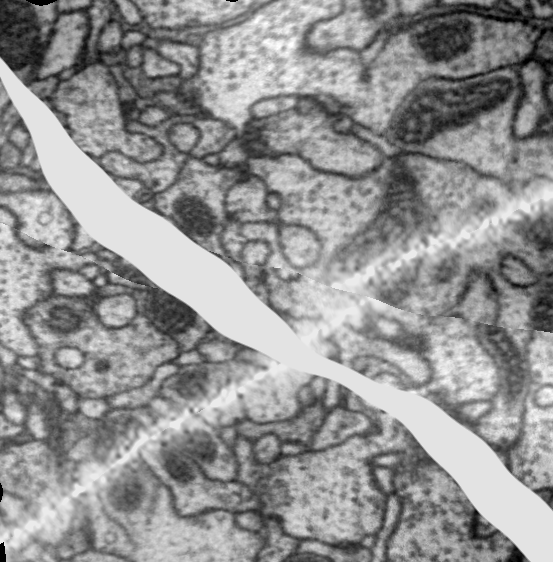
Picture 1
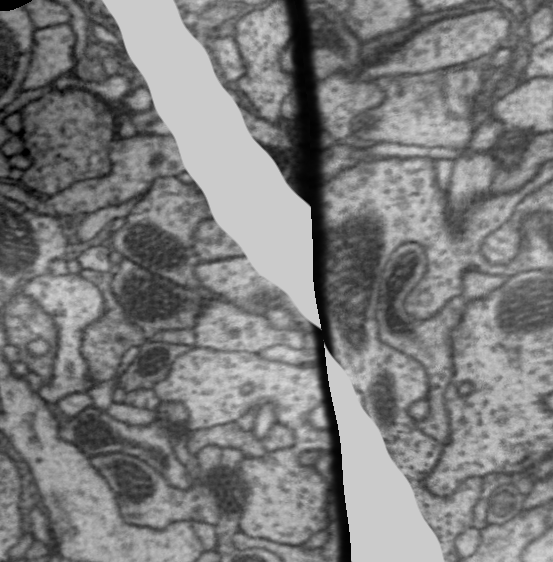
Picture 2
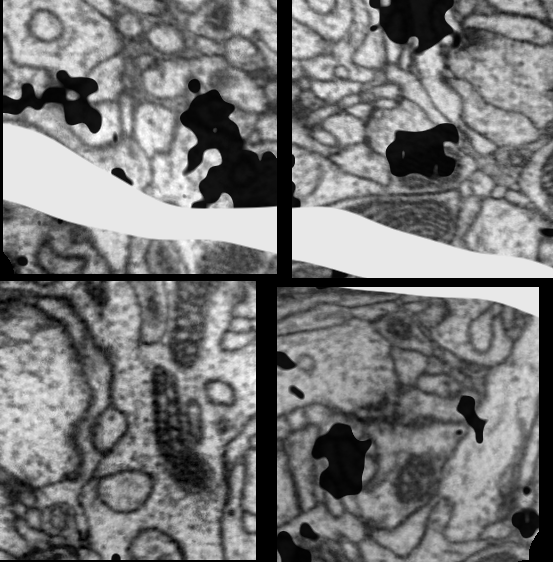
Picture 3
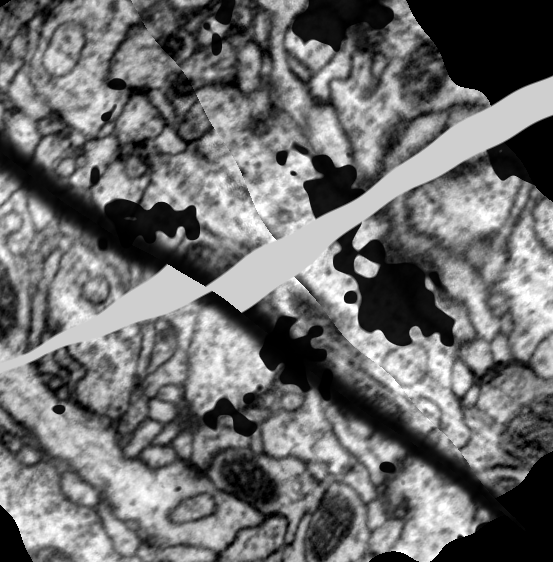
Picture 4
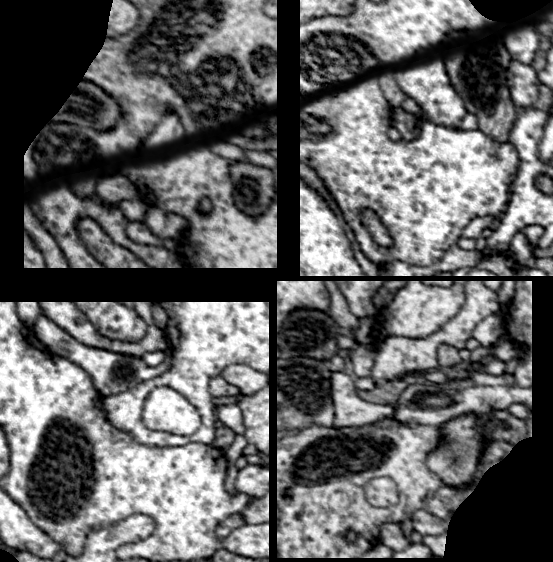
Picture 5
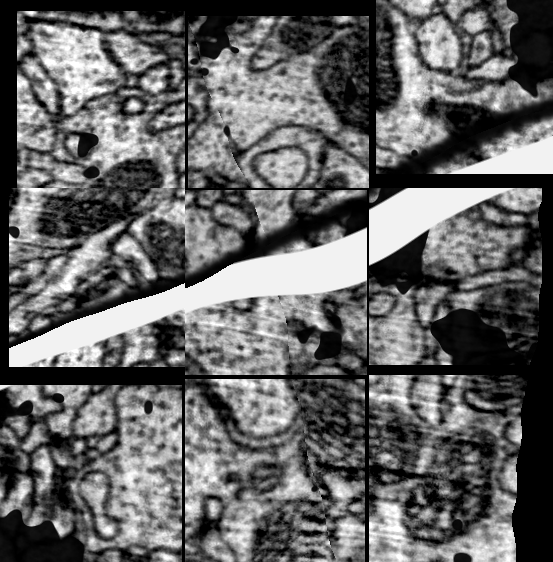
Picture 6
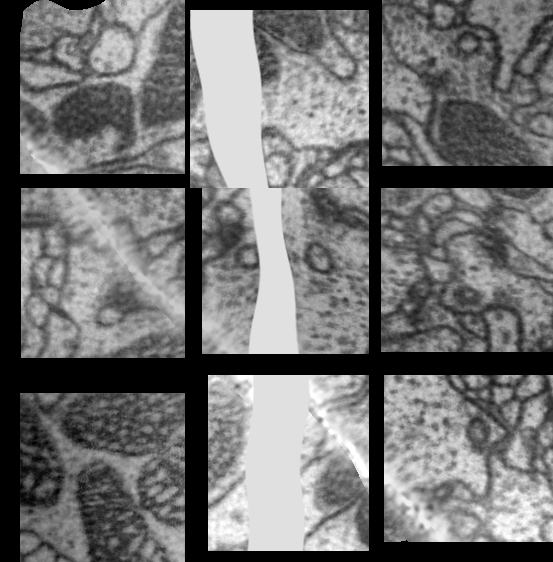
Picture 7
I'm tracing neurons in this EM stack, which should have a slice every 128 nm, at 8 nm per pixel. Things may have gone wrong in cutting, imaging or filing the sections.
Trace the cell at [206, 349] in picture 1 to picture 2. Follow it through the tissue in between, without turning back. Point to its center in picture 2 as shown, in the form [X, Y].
[186, 338]

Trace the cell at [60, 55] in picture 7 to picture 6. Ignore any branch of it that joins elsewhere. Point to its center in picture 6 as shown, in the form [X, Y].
[481, 47]

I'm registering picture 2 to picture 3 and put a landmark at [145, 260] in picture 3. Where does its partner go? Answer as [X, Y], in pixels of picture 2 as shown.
[425, 266]

